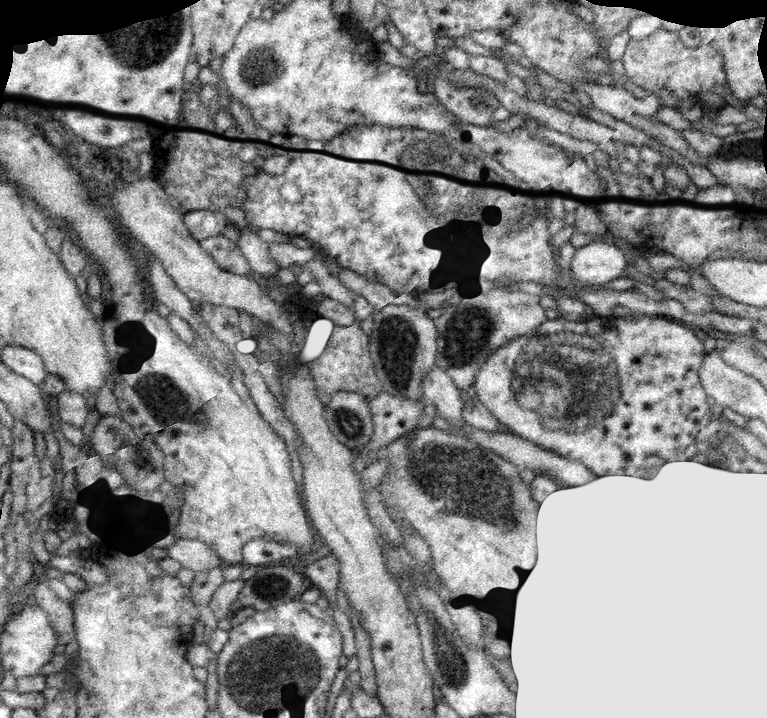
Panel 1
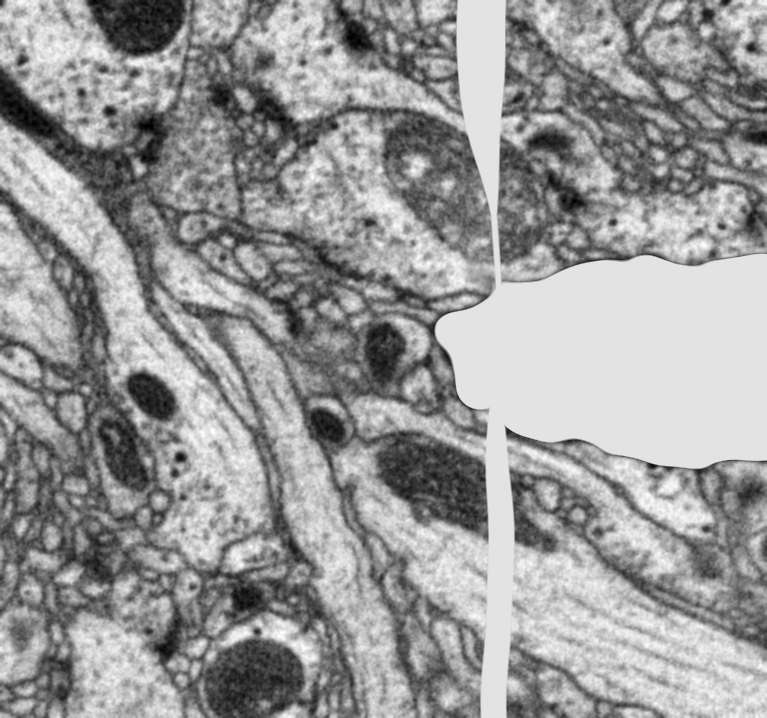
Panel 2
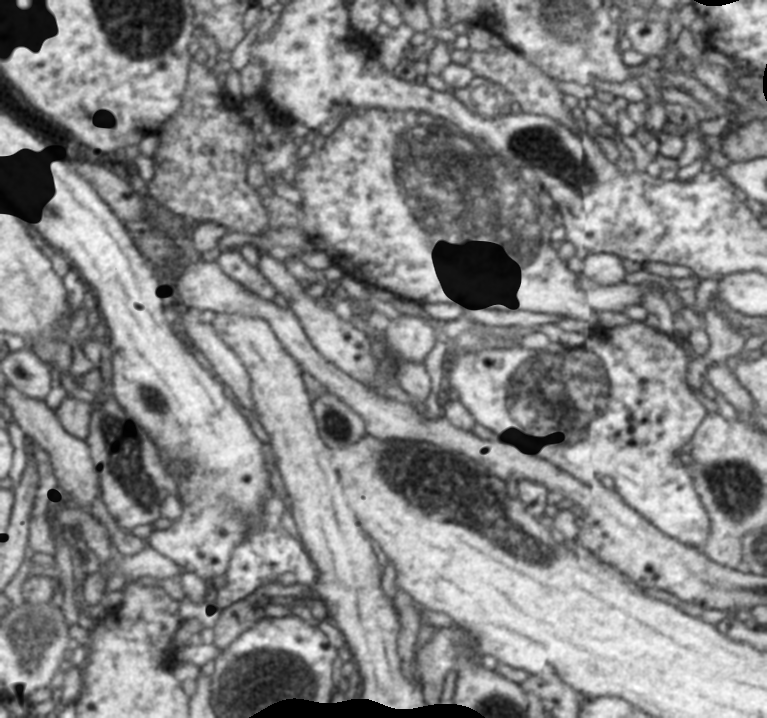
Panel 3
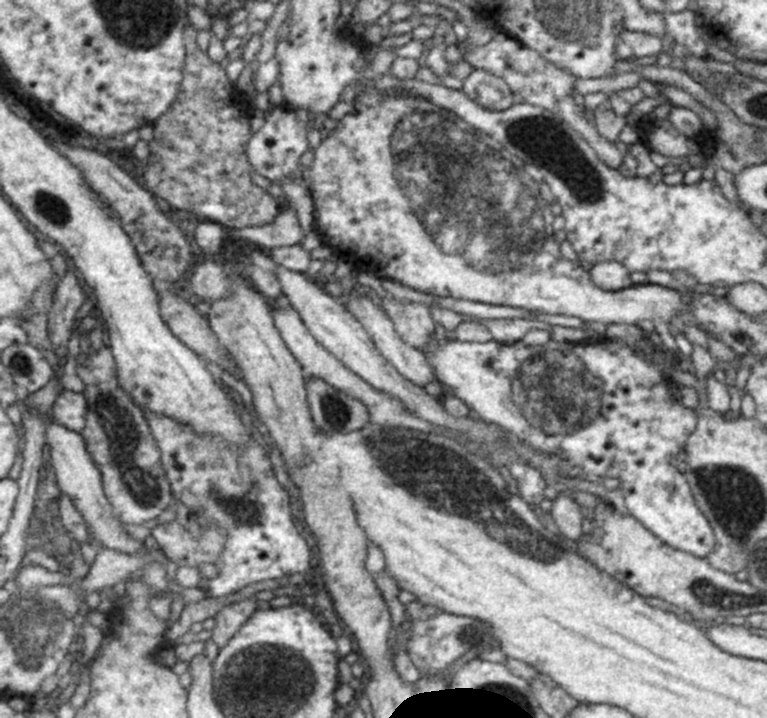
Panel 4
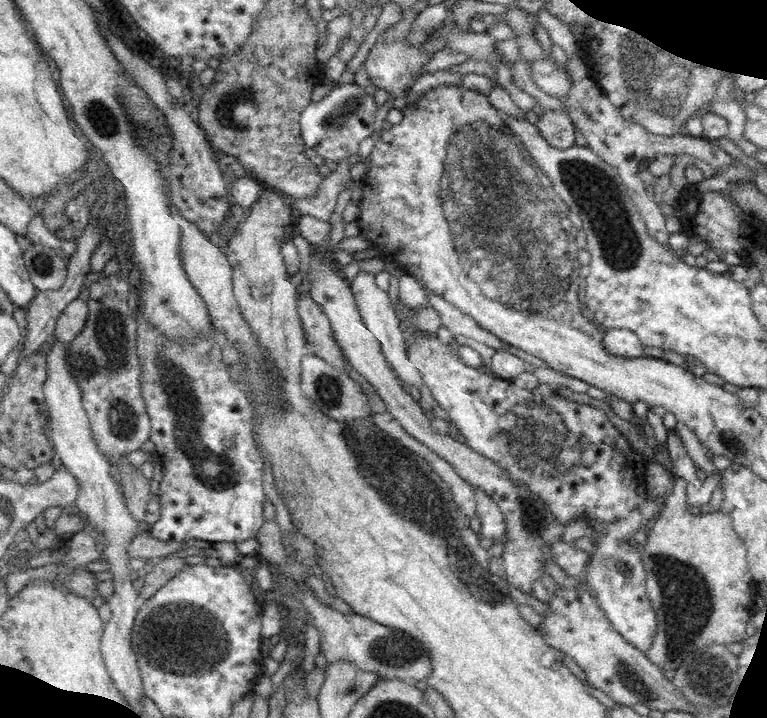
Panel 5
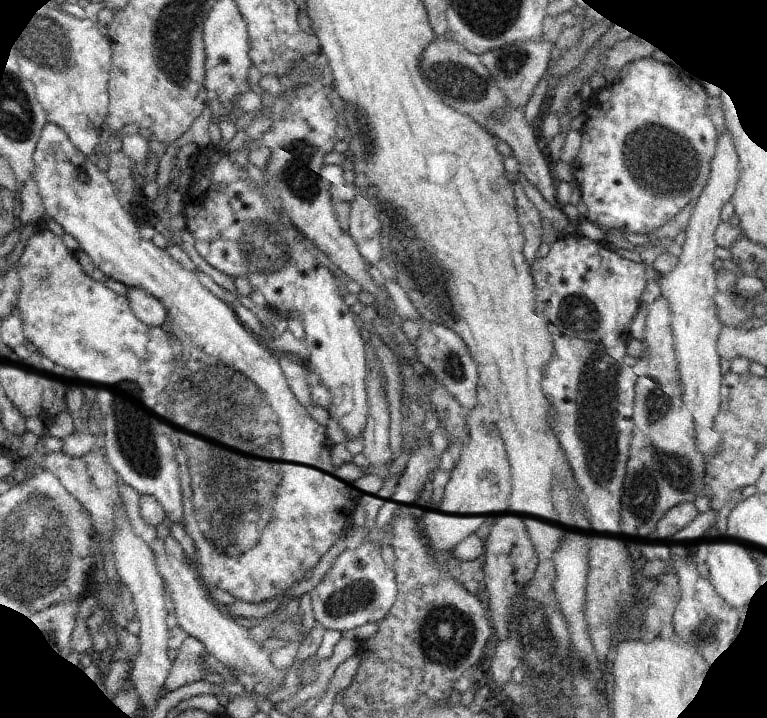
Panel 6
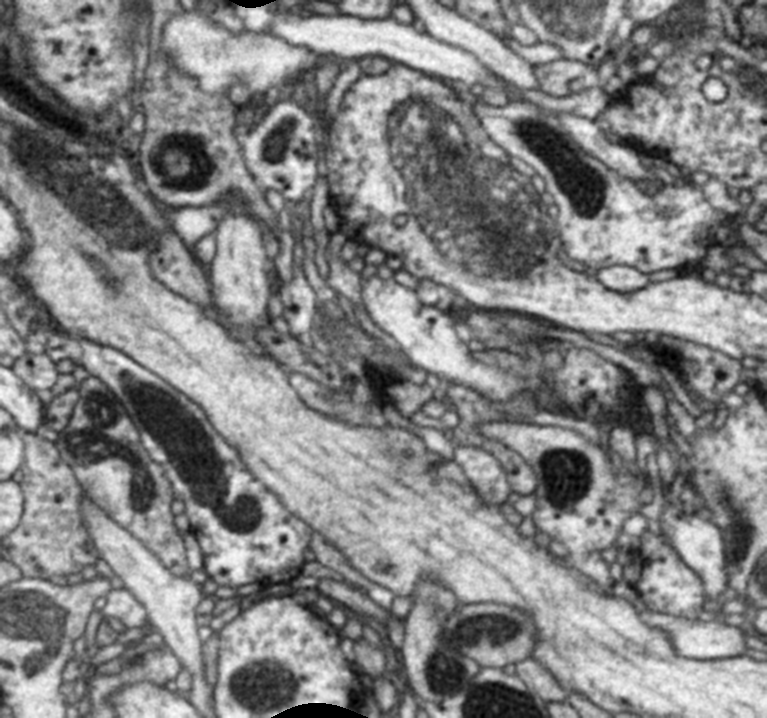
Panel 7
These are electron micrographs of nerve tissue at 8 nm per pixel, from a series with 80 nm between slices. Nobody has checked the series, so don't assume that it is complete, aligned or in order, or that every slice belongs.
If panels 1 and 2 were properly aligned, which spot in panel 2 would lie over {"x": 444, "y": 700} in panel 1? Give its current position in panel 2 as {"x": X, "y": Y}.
{"x": 426, "y": 705}

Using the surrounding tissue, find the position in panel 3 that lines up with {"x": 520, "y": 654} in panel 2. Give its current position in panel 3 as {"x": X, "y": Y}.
{"x": 507, "y": 661}

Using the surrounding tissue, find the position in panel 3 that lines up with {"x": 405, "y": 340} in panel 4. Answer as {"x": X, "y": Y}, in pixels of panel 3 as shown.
{"x": 404, "y": 347}

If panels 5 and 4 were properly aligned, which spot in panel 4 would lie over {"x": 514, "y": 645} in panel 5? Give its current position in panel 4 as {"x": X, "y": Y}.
{"x": 584, "y": 595}

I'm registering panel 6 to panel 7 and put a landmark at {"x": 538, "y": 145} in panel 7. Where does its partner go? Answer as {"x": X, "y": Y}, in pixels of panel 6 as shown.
{"x": 144, "y": 437}

